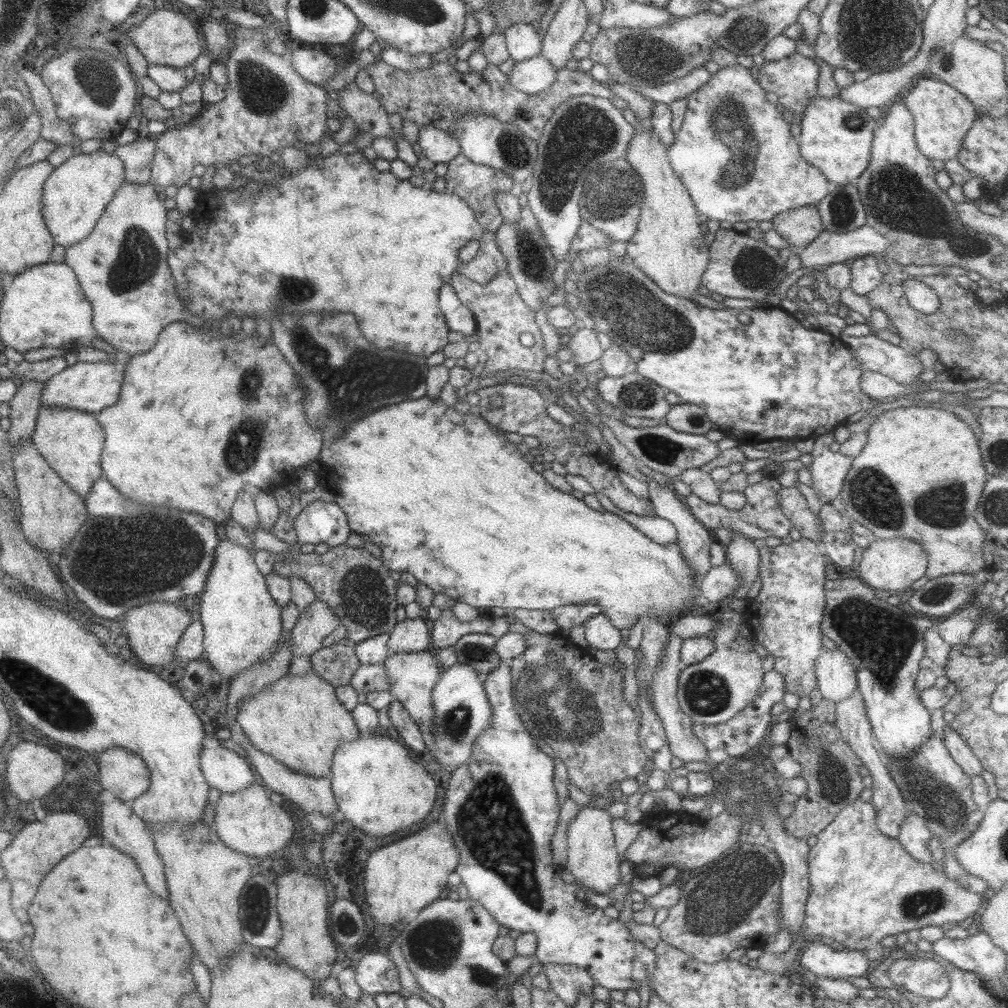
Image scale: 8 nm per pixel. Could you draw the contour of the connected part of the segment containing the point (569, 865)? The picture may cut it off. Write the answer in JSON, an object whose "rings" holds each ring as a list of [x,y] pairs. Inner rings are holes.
{"rings":[[[593,804],[579,806],[579,812],[567,828],[568,849],[565,871],[570,872],[575,882],[590,888],[594,894],[609,894],[620,883],[620,854],[616,848],[612,817],[604,809]]]}

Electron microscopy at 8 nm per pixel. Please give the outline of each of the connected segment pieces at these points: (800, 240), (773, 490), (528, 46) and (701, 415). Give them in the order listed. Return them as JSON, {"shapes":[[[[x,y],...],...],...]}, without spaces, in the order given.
{"shapes":[[[[816,205],[780,213],[772,220],[772,226],[786,242],[799,248],[811,244],[825,230]]],[[[767,477],[757,484],[749,485],[744,491],[746,502],[741,510],[727,510],[718,503],[706,503],[694,495],[683,498],[682,502],[696,517],[696,520],[704,524],[712,533],[714,530],[718,530],[718,528],[726,528],[726,530],[736,530],[736,532],[740,532],[744,538],[750,538],[752,541],[756,540],[756,538],[765,539],[768,538],[768,536],[782,538],[788,536],[791,528],[794,526],[792,526],[792,522],[784,516],[778,505],[777,493],[778,490],[781,490],[782,486],[777,481],[777,479]]],[[[519,23],[504,34],[509,56],[516,63],[539,54],[542,38],[531,25]]],[[[679,403],[672,405],[665,418],[667,426],[685,434],[702,436],[714,429],[706,417],[704,408],[694,404]]]]}

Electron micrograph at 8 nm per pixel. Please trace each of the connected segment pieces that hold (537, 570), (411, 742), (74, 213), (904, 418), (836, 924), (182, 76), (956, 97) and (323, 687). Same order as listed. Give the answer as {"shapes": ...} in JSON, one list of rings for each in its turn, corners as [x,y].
{"shapes":[[[[422,397],[416,400],[406,400],[398,404],[388,405],[362,416],[359,420],[352,421],[345,432],[334,442],[323,444],[317,460],[320,467],[338,476],[337,492],[334,494],[336,505],[344,510],[350,530],[356,534],[366,534],[371,541],[380,547],[380,557],[383,564],[390,572],[400,574],[408,572],[419,583],[425,584],[435,593],[450,595],[457,602],[474,608],[505,608],[508,611],[516,608],[524,610],[552,610],[556,607],[573,604],[594,604],[618,630],[631,629],[639,619],[658,617],[664,621],[672,622],[674,619],[686,614],[696,613],[692,599],[696,595],[697,577],[693,575],[680,555],[677,542],[660,546],[628,524],[618,514],[606,510],[597,511],[589,508],[583,500],[578,500],[573,495],[559,492],[538,474],[526,462],[517,446],[507,440],[505,434],[500,434],[488,421],[480,415],[460,413],[453,406],[444,404],[439,398],[431,399]]],[[[394,699],[388,706],[388,716],[404,744],[416,757],[422,759],[422,751],[426,748],[422,738],[422,731],[398,700]]],[[[102,148],[90,154],[72,155],[59,164],[42,190],[42,215],[55,245],[68,248],[87,238],[124,182],[124,163]]],[[[914,405],[898,407],[884,411],[870,426],[866,445],[852,460],[839,498],[846,505],[844,515],[869,528],[872,539],[898,537],[921,544],[927,556],[926,578],[948,574],[974,576],[986,566],[982,554],[986,532],[976,522],[976,508],[987,478],[978,438],[951,409]]],[[[860,798],[856,799],[854,803],[846,805],[838,814],[832,819],[832,822],[824,827],[824,830],[817,834],[817,842],[814,846],[810,847],[808,855],[808,878],[809,878],[809,896],[805,907],[805,920],[803,921],[805,943],[807,942],[820,942],[822,938],[830,938],[842,945],[845,950],[858,950],[859,952],[866,953],[870,964],[875,964],[884,959],[884,956],[890,953],[890,950],[886,950],[880,947],[880,942],[888,936],[898,935],[900,933],[908,933],[911,930],[922,929],[926,926],[938,926],[942,927],[944,924],[969,924],[976,916],[978,909],[982,906],[982,900],[984,896],[978,893],[968,891],[965,888],[960,887],[954,880],[950,880],[950,877],[945,875],[944,871],[937,870],[934,864],[922,863],[913,856],[910,856],[909,852],[896,839],[892,839],[886,834],[882,834],[876,828],[876,812],[874,806],[871,803],[862,801]]],[[[155,64],[148,65],[147,77],[160,88],[161,92],[178,93],[186,87],[186,84],[200,78],[192,65],[184,68],[172,68]]],[[[929,76],[920,79],[903,97],[903,102],[914,119],[914,138],[918,150],[930,160],[946,162],[955,158],[962,147],[964,135],[970,131],[978,116],[974,105],[948,84]]],[[[313,670],[302,676],[284,675],[274,683],[266,685],[256,695],[250,695],[243,700],[243,704],[237,706],[237,714],[232,722],[238,722],[244,734],[256,749],[268,753],[280,763],[290,769],[321,779],[330,776],[332,768],[332,755],[334,749],[340,743],[350,742],[358,737],[358,728],[352,718],[352,713],[338,701],[335,693],[335,686],[326,682]]]]}

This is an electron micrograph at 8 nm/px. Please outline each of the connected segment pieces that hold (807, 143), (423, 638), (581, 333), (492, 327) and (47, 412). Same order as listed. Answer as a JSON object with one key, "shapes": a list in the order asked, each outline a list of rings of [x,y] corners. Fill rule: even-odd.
{"shapes":[[[[838,96],[833,98],[813,99],[803,112],[801,134],[798,139],[799,151],[802,158],[815,166],[826,178],[836,184],[848,184],[856,180],[866,170],[871,157],[871,146],[874,138],[874,129],[878,121],[868,115],[865,109],[858,108],[845,101],[839,100]]],[[[406,618],[394,625],[389,632],[389,654],[396,652],[422,652],[430,649],[430,625],[426,619]]],[[[590,326],[572,330],[566,335],[564,344],[566,344],[566,349],[572,351],[572,355],[574,355],[572,362],[576,366],[599,360],[603,353],[597,332]]],[[[456,270],[452,274],[451,284],[460,302],[467,306],[475,316],[475,335],[478,336],[476,341],[480,344],[480,350],[486,352],[486,356],[488,356],[484,374],[491,375],[492,372],[506,371],[512,368],[519,368],[525,372],[543,372],[547,354],[543,346],[540,328],[536,324],[536,313],[522,302],[516,284],[507,272],[500,271],[490,282],[481,285],[462,276]],[[524,332],[534,336],[535,342],[530,347],[520,343],[520,334],[524,334]]],[[[44,407],[38,413],[31,441],[64,483],[86,500],[90,488],[103,476],[101,453],[105,435],[94,414],[60,407]]]]}

